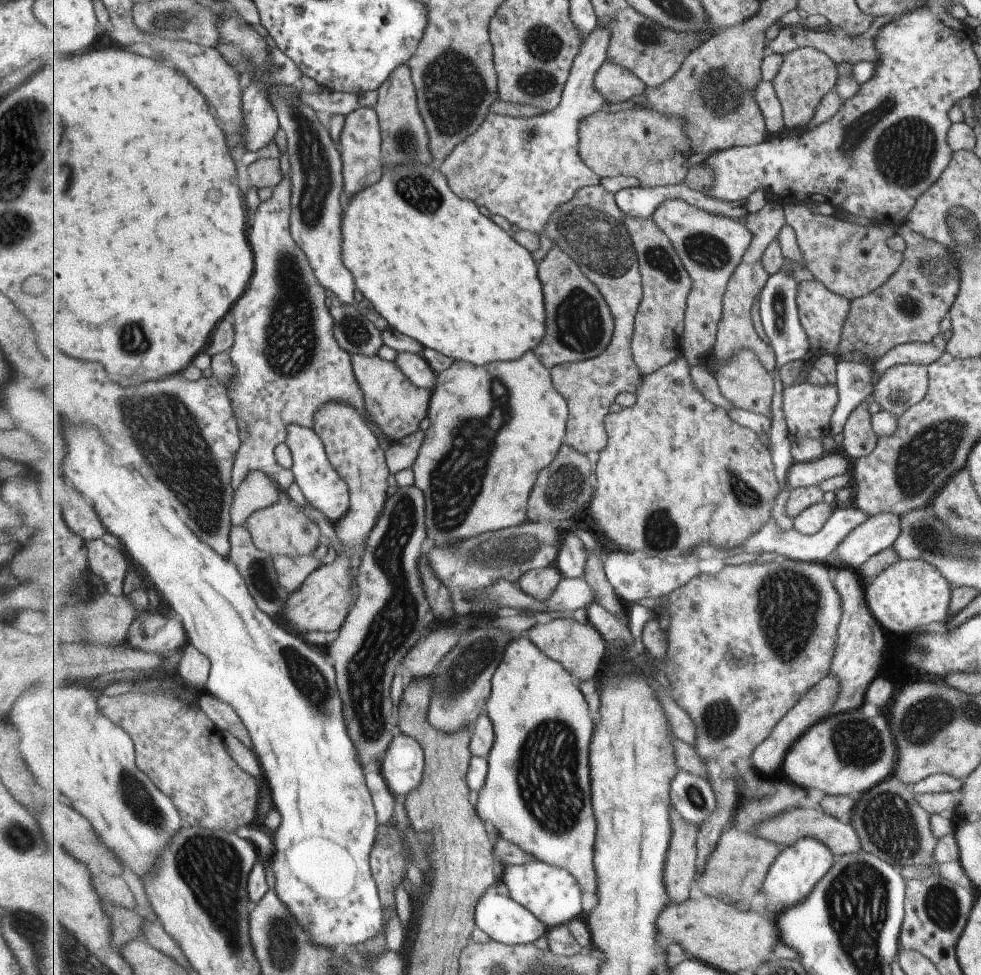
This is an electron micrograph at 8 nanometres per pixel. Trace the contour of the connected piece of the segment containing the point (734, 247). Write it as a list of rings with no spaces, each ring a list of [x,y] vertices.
[[[673,197],[669,200],[665,199],[659,204],[652,218],[658,224],[658,227],[669,236],[679,256],[682,257],[691,278],[694,280],[694,287],[686,308],[686,326],[683,340],[684,356],[689,361],[690,366],[707,366],[707,362],[704,362],[704,360],[712,356],[718,339],[718,326],[722,322],[723,299],[730,278],[734,275],[734,270],[742,263],[746,252],[750,250],[753,233],[737,219],[719,213],[710,213],[702,208],[691,206],[691,204],[686,203],[685,199]]]

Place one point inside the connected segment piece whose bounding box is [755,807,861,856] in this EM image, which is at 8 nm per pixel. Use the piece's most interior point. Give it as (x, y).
(840, 837)

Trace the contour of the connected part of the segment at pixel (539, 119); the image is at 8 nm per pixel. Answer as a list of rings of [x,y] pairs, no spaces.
[[[597,25],[592,34],[585,39],[575,57],[561,104],[555,110],[533,118],[510,117],[491,112],[482,127],[439,164],[440,171],[447,177],[457,196],[485,206],[492,214],[503,216],[519,229],[542,232],[553,218],[554,212],[573,199],[582,188],[599,185],[600,176],[587,166],[580,154],[579,123],[610,104],[595,88],[594,78],[608,61],[611,39],[612,28],[605,25]]]

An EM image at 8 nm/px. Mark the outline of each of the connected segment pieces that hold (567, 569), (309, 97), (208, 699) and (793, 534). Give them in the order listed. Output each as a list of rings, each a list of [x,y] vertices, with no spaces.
[[[570,529],[566,530],[555,565],[565,577],[585,579],[590,552],[583,540]]]
[[[300,85],[300,97],[323,116],[343,114],[345,117],[359,108],[359,96],[325,90],[322,93],[311,93]]]
[[[207,692],[200,693],[198,704],[221,730],[231,733],[245,747],[254,750],[254,744],[246,724],[230,704],[220,701]]]
[[[833,506],[832,513],[825,521],[825,524],[812,535],[804,535],[800,533],[795,527],[792,530],[785,531],[779,530],[779,526],[775,524],[775,520],[771,519],[759,532],[754,534],[747,542],[740,548],[733,551],[724,551],[711,545],[702,545],[697,547],[691,555],[687,557],[695,558],[711,558],[717,557],[725,560],[727,556],[734,555],[740,552],[755,553],[760,552],[776,552],[779,554],[779,558],[791,557],[798,561],[818,562],[825,563],[825,560],[830,560],[830,556],[835,550],[835,547],[851,532],[856,526],[863,524],[867,520],[868,514],[863,512],[859,507],[837,507]]]

